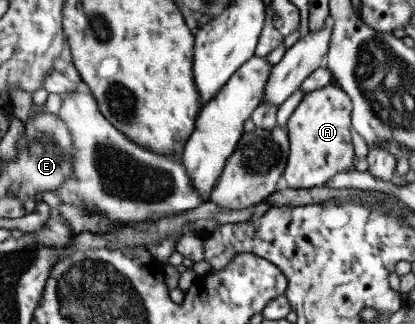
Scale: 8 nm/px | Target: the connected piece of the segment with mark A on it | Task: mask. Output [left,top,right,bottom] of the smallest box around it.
[280,84,355,189]

